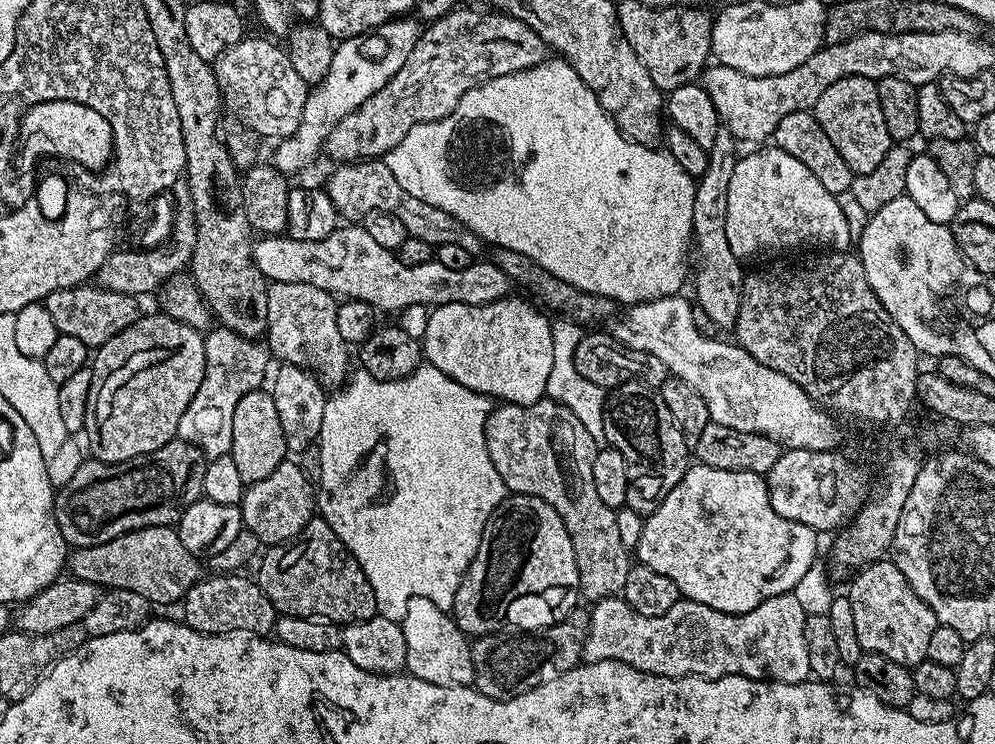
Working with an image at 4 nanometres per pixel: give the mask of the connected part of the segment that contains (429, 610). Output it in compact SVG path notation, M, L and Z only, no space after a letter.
M410 598L402 627L408 650L406 668L411 675L438 686L468 686L475 681L478 664L472 661L469 637L457 626L455 619L434 606L430 598Z

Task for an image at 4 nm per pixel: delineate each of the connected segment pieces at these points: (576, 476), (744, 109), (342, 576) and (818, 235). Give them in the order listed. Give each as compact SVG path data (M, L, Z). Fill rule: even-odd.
M551 398L539 400L536 404L504 402L496 407L489 411L488 421L484 424L484 444L488 448L490 462L494 462L494 470L498 470L505 489L512 494L542 498L562 518L574 546L580 591L585 601L607 600L623 593L630 567L630 552L629 549L628 552L624 549L620 524L616 521L617 513L610 506L606 506L602 498L598 498L598 490L594 486L597 437L591 436L586 426L578 422L578 414L574 414L574 410Z
M864 32L841 44L828 44L821 47L820 51L815 52L810 58L806 58L802 66L794 66L794 70L777 76L742 74L738 70L727 68L724 64L716 62L705 67L702 73L702 87L710 94L723 127L727 131L729 128L740 140L764 142L767 141L764 140L767 136L769 139L775 133L776 127L786 118L786 114L815 109L818 98L822 98L822 94L827 88L834 86L834 82L838 82L843 76L859 76L860 64L876 64L876 68L880 68L880 72L884 72L888 78L898 78L901 72L904 72L904 40L892 40L894 35L895 32Z
M323 518L311 520L287 547L269 547L263 556L258 583L277 613L323 618L341 626L360 624L378 615L374 590L362 566Z
M768 146L757 147L760 149L749 156L741 155L730 177L725 232L729 239L729 248L737 261L744 262L751 256L762 255L763 252L796 248L799 244L821 244L824 250L851 249L854 244L854 228L839 205L837 193L826 190L826 186L822 186L822 182L794 154L775 146L764 147Z

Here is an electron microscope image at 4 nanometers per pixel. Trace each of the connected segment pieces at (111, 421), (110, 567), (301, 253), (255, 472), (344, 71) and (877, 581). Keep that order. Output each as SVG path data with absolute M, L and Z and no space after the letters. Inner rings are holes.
M163 314L164 316L147 316L141 315L129 328L124 328L114 338L110 338L105 344L95 349L94 359L91 361L92 369L92 385L90 386L90 394L88 395L89 411L86 414L86 437L88 436L87 447L92 447L91 455L99 460L102 464L121 464L127 460L133 460L139 456L150 454L154 450L158 450L162 446L166 446L171 440L177 439L178 433L181 431L180 423L183 415L186 414L187 407L190 406L191 400L196 394L202 391L204 385L204 372L206 371L206 350L204 349L205 337L195 332L191 323L176 319L171 314Z
M163 524L139 528L89 548L75 549L70 556L73 577L98 584L104 590L121 588L142 594L153 605L183 601L184 595L202 579L200 564L201 557L190 554L182 546L179 531Z
M337 226L332 233L321 240L296 240L287 234L268 234L260 238L256 245L251 245L250 251L264 279L272 284L298 282L318 286L318 290L331 292L337 298L361 300L377 310L385 308L386 311L393 312L393 314L399 313L406 306L415 304L429 306L492 304L495 300L503 300L509 295L510 281L495 262L488 262L488 264L474 262L470 266L466 266L466 270L450 270L447 266L435 262L406 266L402 264L393 249L378 246L378 242L364 226Z
M250 391L236 402L230 421L232 432L232 448L230 455L234 458L234 466L238 466L238 474L242 474L244 485L262 482L289 455L288 443L282 430L282 422L278 422L278 406L274 406L271 391Z
M352 37L341 41L335 50L334 58L331 59L330 68L324 77L326 82L315 85L308 93L303 108L303 118L296 132L277 143L277 150L272 157L276 168L285 175L292 176L293 173L304 169L321 150L327 137L330 136L343 119L359 111L361 105L371 101L374 94L387 85L395 73L401 71L409 56L409 45L394 44L390 50L392 55L381 56L382 44L374 40L370 44L370 52L377 59L374 62L376 74L368 74L368 62L362 57L361 37Z
M883 558L876 563L859 569L855 573L856 581L852 584L852 628L851 631L858 638L864 652L882 654L899 664L915 666L928 659L930 640L938 623L934 610L918 598L918 594L906 582L906 574L898 570L898 566L891 559Z

